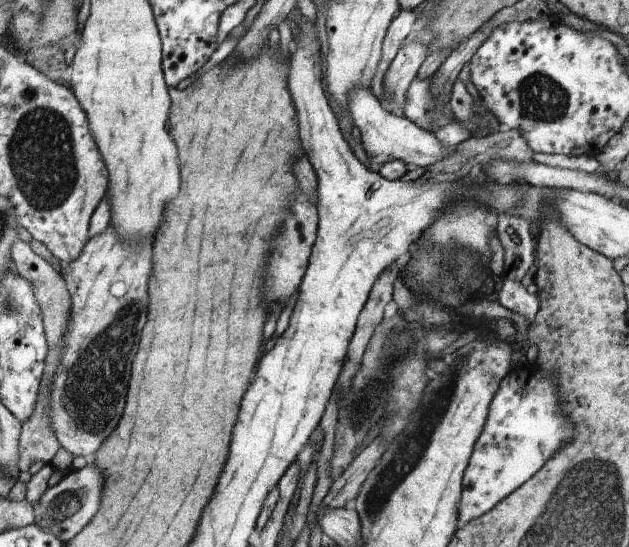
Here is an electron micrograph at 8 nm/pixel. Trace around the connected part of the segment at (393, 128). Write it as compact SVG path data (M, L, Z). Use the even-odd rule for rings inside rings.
M358 87L350 91L348 109L354 121L357 139L362 142L368 163L370 163L369 168L376 173L379 173L380 169L391 161L402 161L405 164L410 163L424 168L448 157L452 152L451 148L444 147L437 140L433 132L423 130L406 117L397 118L396 115L386 111L371 89Z

